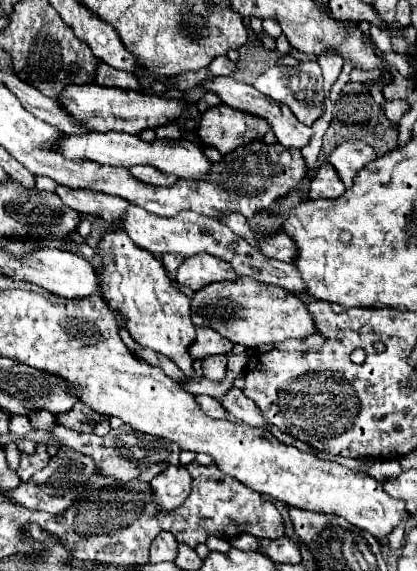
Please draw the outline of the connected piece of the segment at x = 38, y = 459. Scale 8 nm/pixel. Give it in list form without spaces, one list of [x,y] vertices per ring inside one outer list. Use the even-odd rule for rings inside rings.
[[[37,443],[37,449],[35,453],[27,455],[27,453],[21,453],[21,463],[19,463],[19,469],[17,469],[17,475],[27,481],[33,473],[41,471],[47,463],[49,463],[49,453],[47,453],[47,447],[43,443]]]

